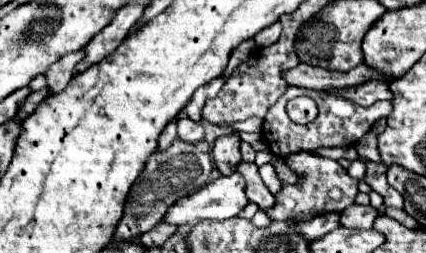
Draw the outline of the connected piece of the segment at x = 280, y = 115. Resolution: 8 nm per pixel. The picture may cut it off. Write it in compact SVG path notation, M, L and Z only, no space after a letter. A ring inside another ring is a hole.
M287 87L287 91L281 95L281 99L265 115L263 137L269 143L269 149L277 157L285 157L285 155L301 151L301 149L313 151L313 149L321 149L321 147L351 147L367 131L371 131L371 127L373 127L373 123L377 119L387 117L389 111L391 111L391 101L377 101L371 107L361 107L357 103L349 103L347 99L325 95L323 91L311 91L311 89L301 89L301 87ZM297 95L307 95L307 97L315 99L315 103L319 107L319 115L317 115L317 119L313 123L300 125L290 121L290 118L287 117L285 105L287 105L289 99L293 99Z

